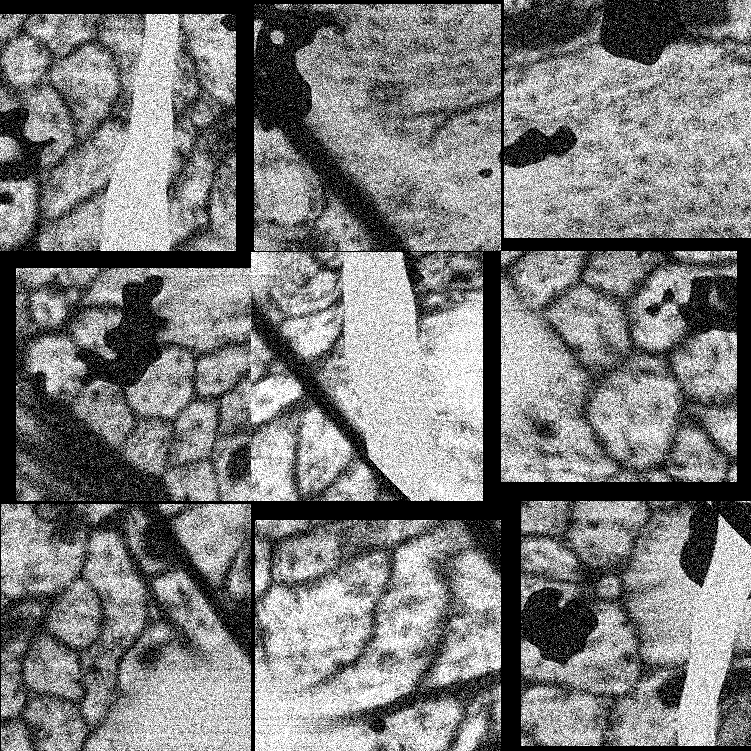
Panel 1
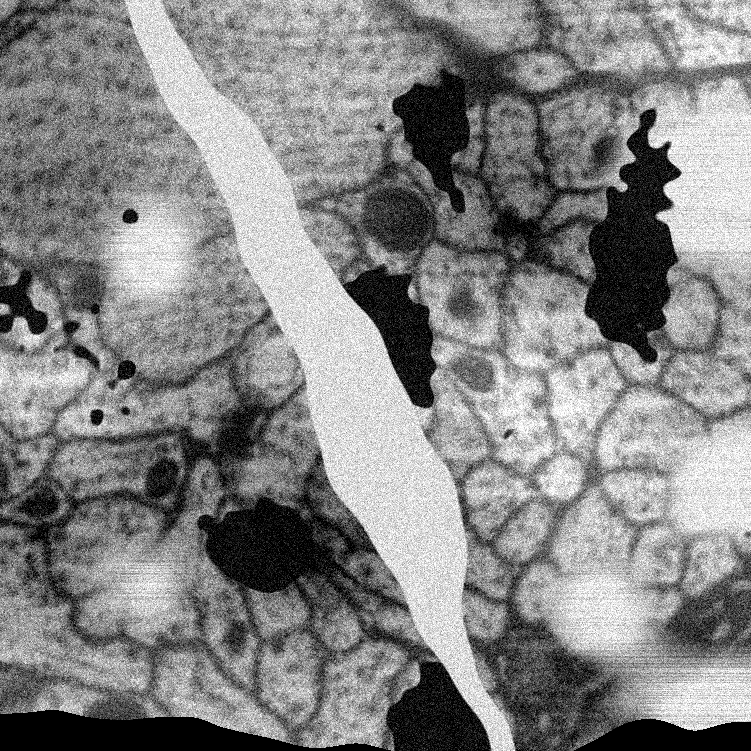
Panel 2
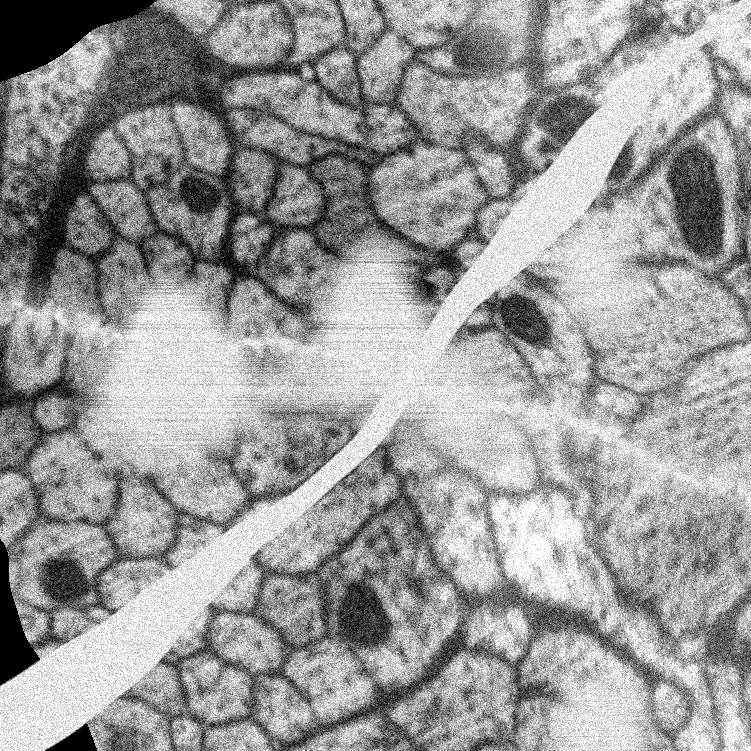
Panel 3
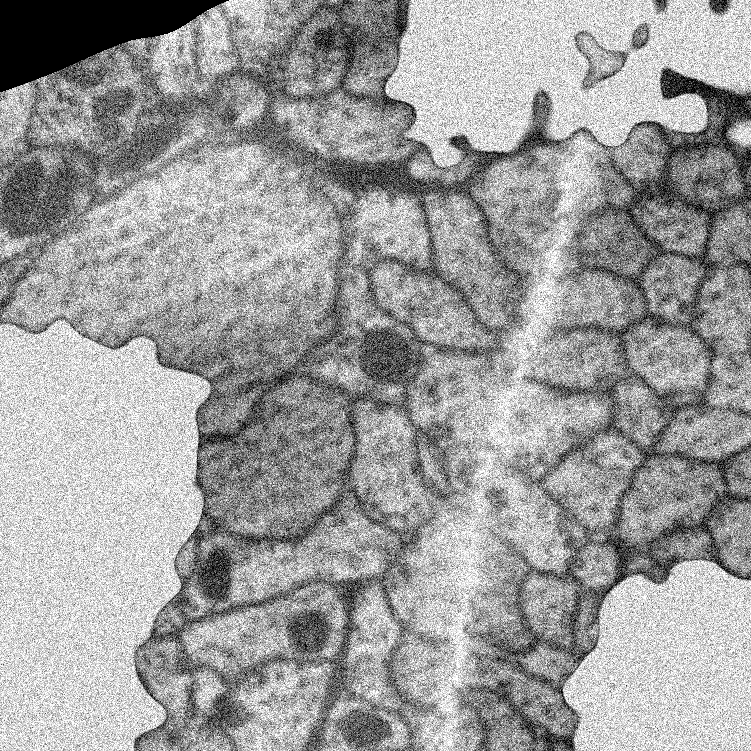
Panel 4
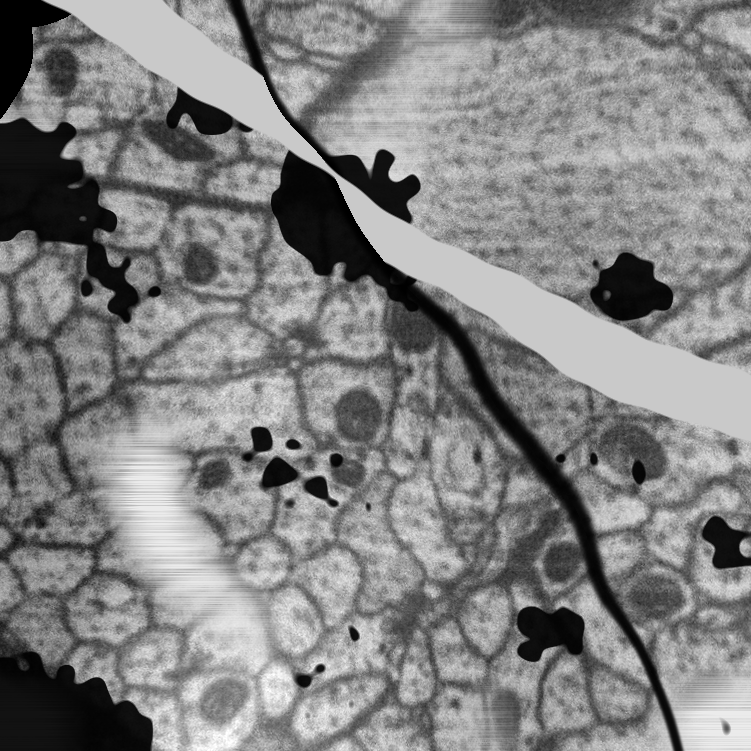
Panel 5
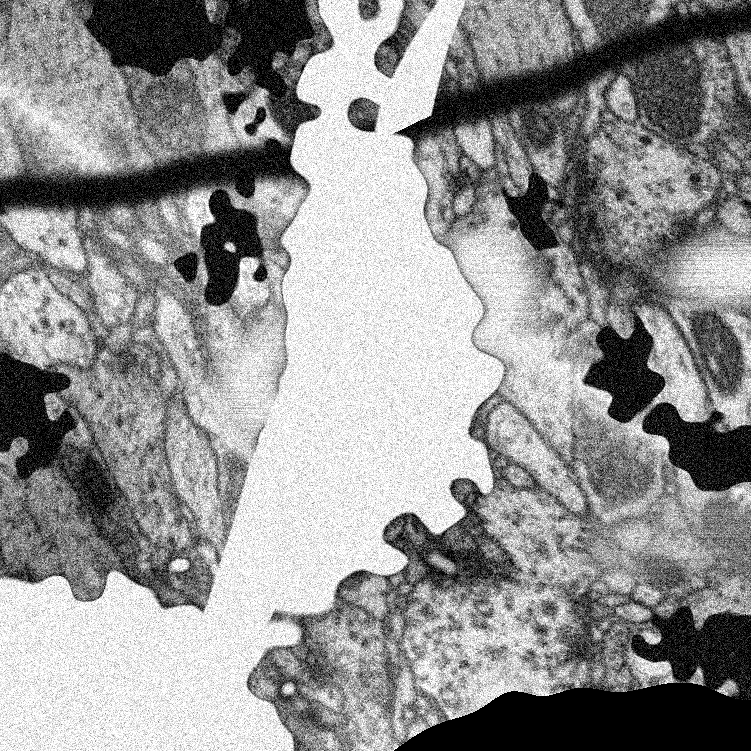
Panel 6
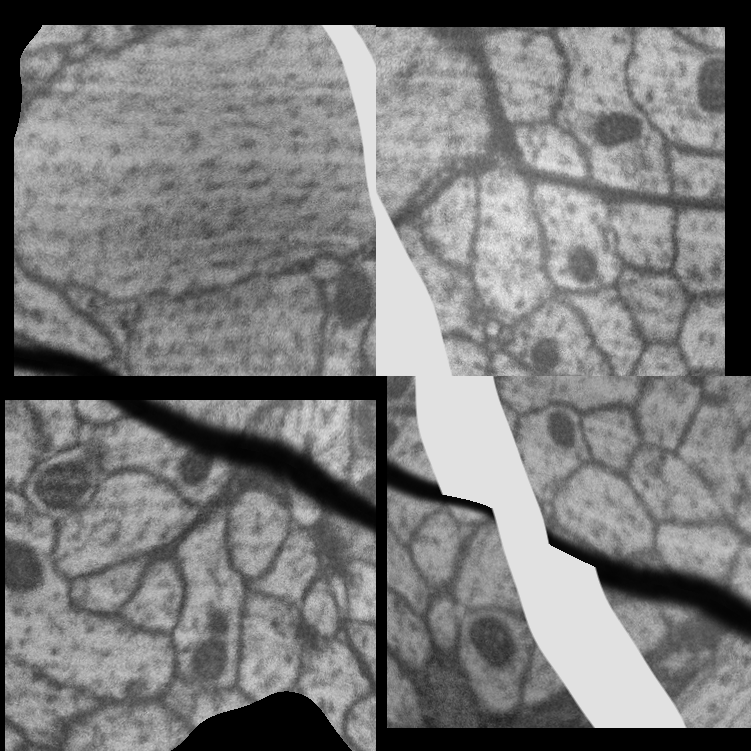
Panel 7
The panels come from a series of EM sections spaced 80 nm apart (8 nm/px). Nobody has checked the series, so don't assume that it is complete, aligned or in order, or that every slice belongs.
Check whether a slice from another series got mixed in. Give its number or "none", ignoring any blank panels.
6

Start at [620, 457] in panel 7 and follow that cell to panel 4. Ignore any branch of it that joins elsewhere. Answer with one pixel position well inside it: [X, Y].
[640, 413]

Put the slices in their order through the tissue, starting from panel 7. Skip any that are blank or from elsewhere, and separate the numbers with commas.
7, 5, 2, 1, 4, 3

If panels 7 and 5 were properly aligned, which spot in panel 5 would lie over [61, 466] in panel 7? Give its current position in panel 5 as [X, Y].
[653, 574]

